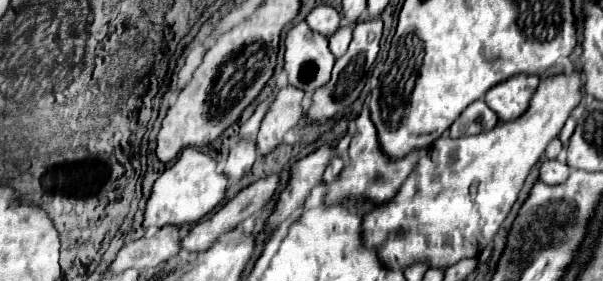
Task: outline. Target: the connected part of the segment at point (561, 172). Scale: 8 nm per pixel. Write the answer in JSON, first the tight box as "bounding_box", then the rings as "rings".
{"bounding_box":[539,160,569,184],"rings":[[[544,160],[539,168],[539,179],[547,184],[563,184],[569,176],[569,166],[559,160]]]}

